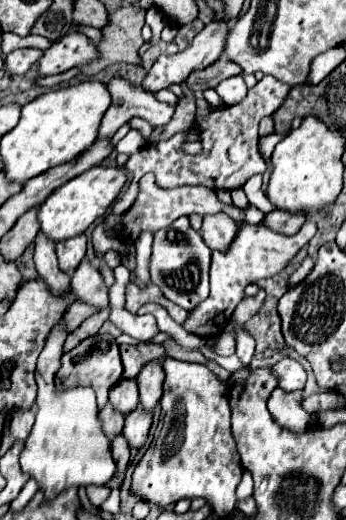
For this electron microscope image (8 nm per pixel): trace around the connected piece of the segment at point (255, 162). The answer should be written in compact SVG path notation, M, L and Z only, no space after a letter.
M266 75L252 89L248 89L248 95L240 103L196 117L190 129L198 131L198 141L202 143L202 151L198 155L188 155L182 151L182 145L186 143L186 135L190 129L176 133L166 141L146 143L146 147L130 155L126 163L126 171L132 173L132 183L126 189L126 193L114 203L112 211L122 215L134 205L138 197L138 183L146 173L154 173L156 185L164 189L182 187L182 185L204 185L214 191L220 191L220 189L234 191L244 187L244 183L252 175L264 175L266 161L262 159L258 149L258 139L260 139L258 125L264 117L270 117L280 109L288 91L290 91L290 85L286 85L284 81L278 81L276 77Z

